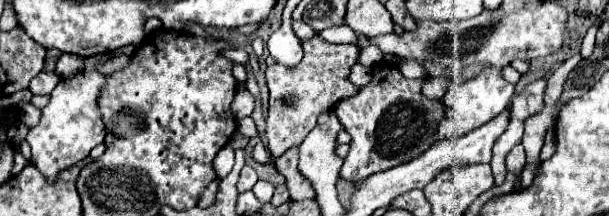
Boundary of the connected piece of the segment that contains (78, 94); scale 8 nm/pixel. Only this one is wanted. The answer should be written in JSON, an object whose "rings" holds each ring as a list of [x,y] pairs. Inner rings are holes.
{"rings":[[[80,71],[70,79],[62,79],[50,93],[50,101],[48,101],[48,107],[42,109],[40,123],[32,127],[26,135],[26,141],[30,143],[30,149],[32,149],[30,165],[34,165],[46,181],[52,183],[60,171],[86,159],[88,153],[104,141],[104,135],[106,135],[104,123],[100,121],[100,111],[96,105],[96,97],[104,81],[106,81],[106,75],[102,73]],[[84,99],[90,99],[92,103],[84,103]]]}

